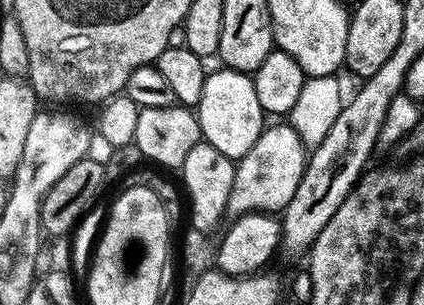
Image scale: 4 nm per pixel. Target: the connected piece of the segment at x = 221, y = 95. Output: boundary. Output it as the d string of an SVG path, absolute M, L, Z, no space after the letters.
M224 67L218 70L218 73L210 72L206 76L203 99L199 99L195 106L197 121L207 144L215 147L215 151L223 151L223 155L239 159L255 147L259 135L267 128L267 114L263 107L259 107L259 95L255 95L250 74Z

